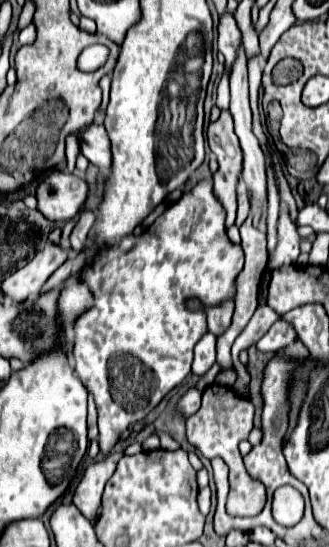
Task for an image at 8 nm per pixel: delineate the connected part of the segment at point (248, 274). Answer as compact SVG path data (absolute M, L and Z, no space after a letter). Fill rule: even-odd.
M246 218L246 222L240 226L240 238L242 238L242 250L244 250L244 268L240 270L238 278L236 278L236 294L234 294L234 302L236 302L236 308L234 308L234 316L232 316L232 322L228 326L228 330L224 334L218 336L218 342L216 342L216 362L222 366L222 368L232 368L232 358L230 358L230 348L232 348L232 342L236 340L236 336L244 330L244 326L248 324L248 320L252 318L252 314L256 312L258 308L258 294L260 294L260 282L262 282L262 276L266 272L266 264L268 264L268 250L266 250L266 234L262 234L260 230L254 228L252 224L252 218Z

